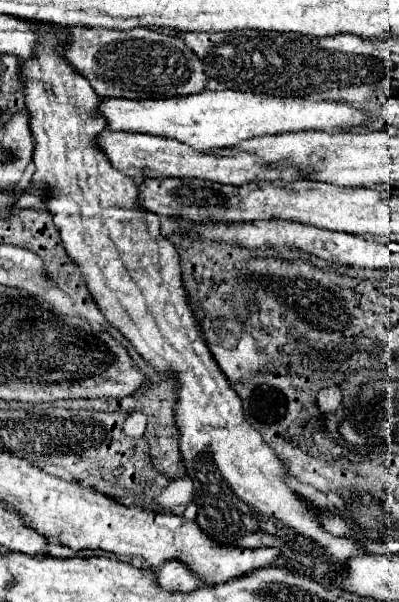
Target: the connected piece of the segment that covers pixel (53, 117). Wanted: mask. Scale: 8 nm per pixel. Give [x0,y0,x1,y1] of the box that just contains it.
[20,34,366,576]

